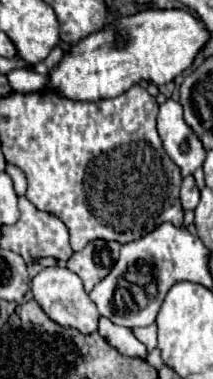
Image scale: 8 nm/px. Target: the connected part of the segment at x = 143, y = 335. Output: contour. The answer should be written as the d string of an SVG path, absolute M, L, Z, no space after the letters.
M153 323L153 325L147 325L147 327L133 327L131 333L133 333L141 343L145 343L149 351L155 349L155 345L157 345L157 325L155 325L155 323Z

